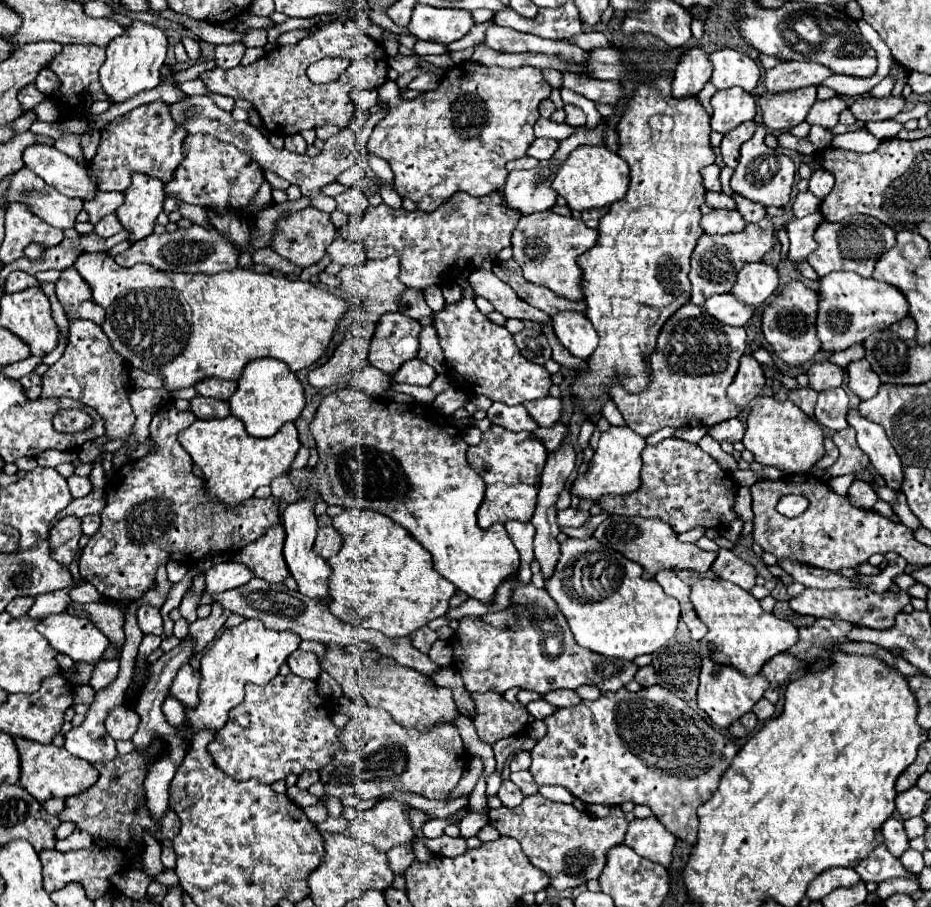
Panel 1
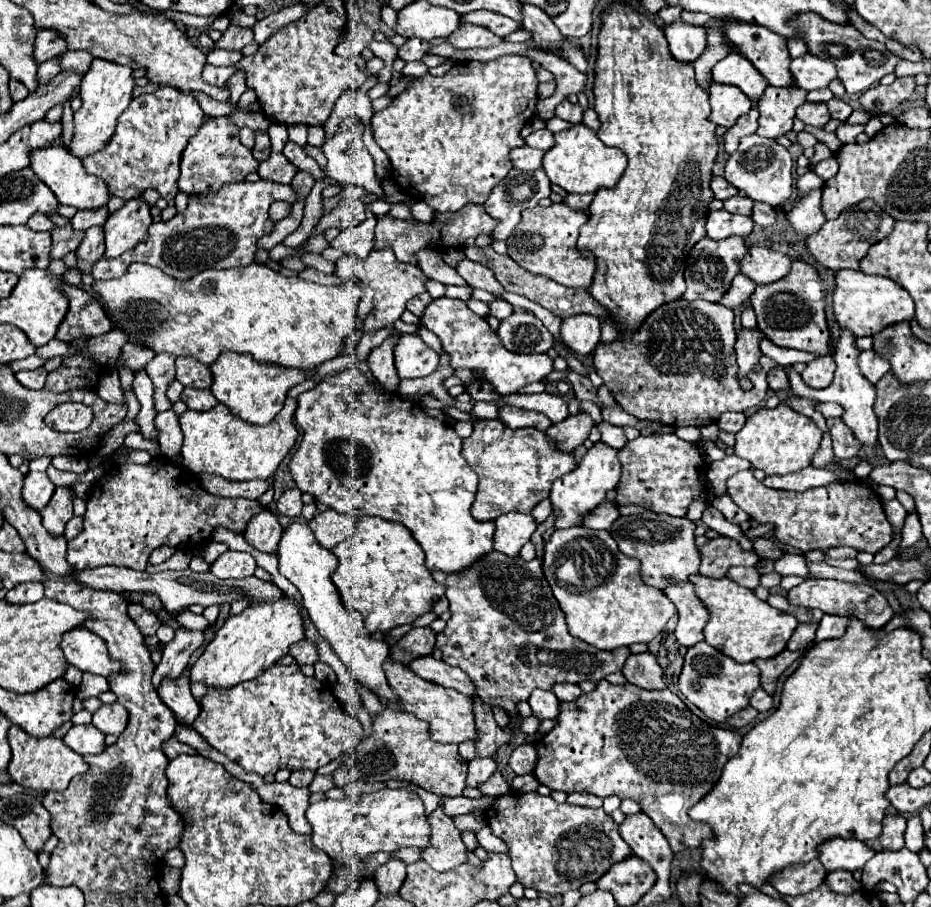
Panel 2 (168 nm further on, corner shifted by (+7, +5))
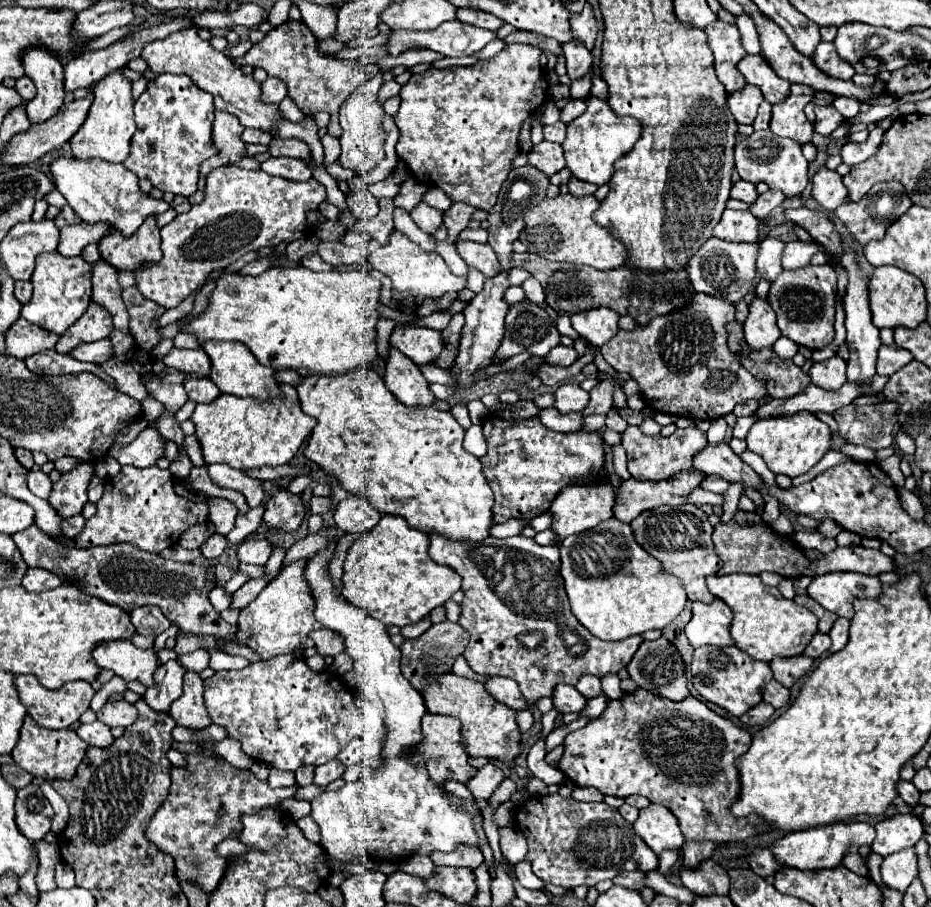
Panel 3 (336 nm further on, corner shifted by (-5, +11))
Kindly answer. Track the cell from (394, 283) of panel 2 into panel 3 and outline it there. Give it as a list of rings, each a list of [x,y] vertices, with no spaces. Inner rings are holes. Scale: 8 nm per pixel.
[[[394,231],[390,235],[388,245],[380,245],[376,241],[366,243],[366,255],[372,269],[382,271],[386,277],[392,279],[392,303],[402,305],[408,297],[440,297],[444,293],[454,293],[466,287],[466,279],[456,277],[440,255],[424,253],[414,241],[410,241],[404,233]]]

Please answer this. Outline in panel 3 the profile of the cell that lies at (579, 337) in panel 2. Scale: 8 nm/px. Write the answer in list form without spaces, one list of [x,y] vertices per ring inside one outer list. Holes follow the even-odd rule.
[[[608,307],[588,309],[572,315],[572,327],[592,345],[602,347],[608,343],[618,331],[618,315]]]

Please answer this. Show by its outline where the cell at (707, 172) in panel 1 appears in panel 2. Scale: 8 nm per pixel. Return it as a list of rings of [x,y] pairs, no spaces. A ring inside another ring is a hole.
[[[714,177],[710,187],[712,187],[712,191],[714,191],[714,197],[716,197],[716,199],[720,199],[720,201],[724,201],[724,199],[728,199],[728,197],[738,195],[738,191],[736,191],[732,185],[728,185],[728,181],[726,181],[724,177]]]

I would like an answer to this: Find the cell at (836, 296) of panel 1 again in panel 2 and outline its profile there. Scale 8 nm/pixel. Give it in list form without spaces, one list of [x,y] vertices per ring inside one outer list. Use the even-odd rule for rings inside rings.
[[[840,269],[836,273],[834,315],[840,329],[846,327],[858,337],[864,337],[864,335],[874,335],[888,325],[894,325],[900,321],[912,321],[914,301],[904,287],[896,285],[888,277],[866,275],[862,271],[852,271],[852,269]]]

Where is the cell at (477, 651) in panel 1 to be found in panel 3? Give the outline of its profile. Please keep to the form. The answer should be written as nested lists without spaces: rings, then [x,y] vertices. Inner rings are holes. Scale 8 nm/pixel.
[[[432,535],[430,557],[438,565],[452,567],[462,577],[464,601],[458,623],[470,637],[464,659],[480,675],[514,679],[528,705],[550,697],[552,687],[558,683],[574,685],[586,673],[596,677],[618,673],[642,643],[640,635],[620,643],[604,643],[586,627],[580,627],[564,591],[556,545],[542,547],[522,535],[508,539],[488,537],[484,543],[444,543],[444,539]]]

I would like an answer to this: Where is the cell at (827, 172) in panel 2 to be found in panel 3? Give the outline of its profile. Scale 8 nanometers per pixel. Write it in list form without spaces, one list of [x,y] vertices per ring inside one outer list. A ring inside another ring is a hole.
[[[874,127],[868,135],[868,139],[864,143],[846,143],[840,151],[840,157],[842,157],[842,163],[846,165],[856,165],[856,163],[862,163],[866,161],[868,157],[872,157],[876,153],[876,147],[880,145],[882,141],[882,135],[884,135],[884,129],[882,127]]]

